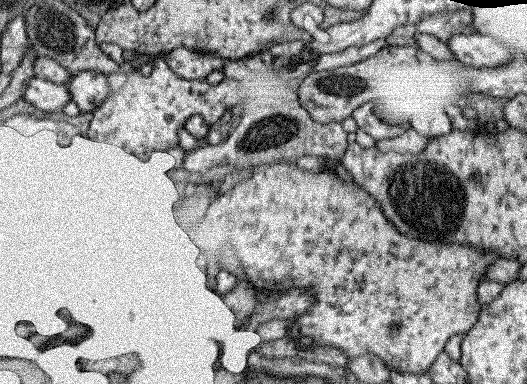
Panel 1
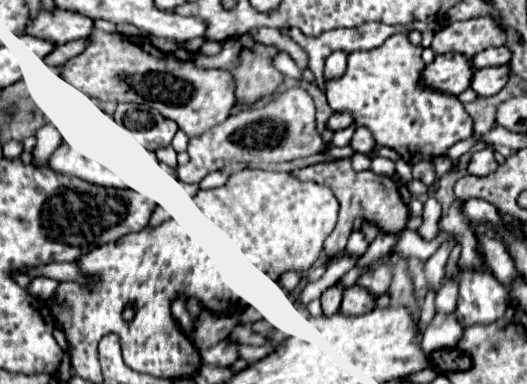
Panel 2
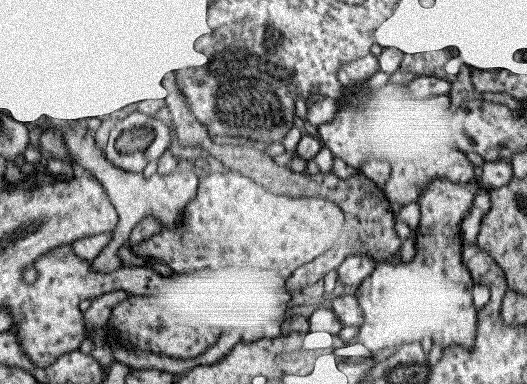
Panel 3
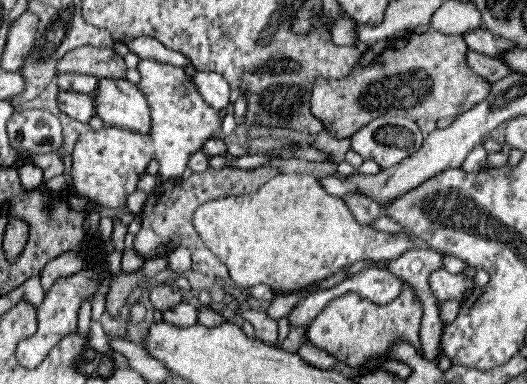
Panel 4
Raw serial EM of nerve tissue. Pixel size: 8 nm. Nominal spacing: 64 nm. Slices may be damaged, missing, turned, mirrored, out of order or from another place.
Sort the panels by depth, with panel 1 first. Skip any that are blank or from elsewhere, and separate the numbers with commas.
1, 2, 4, 3

